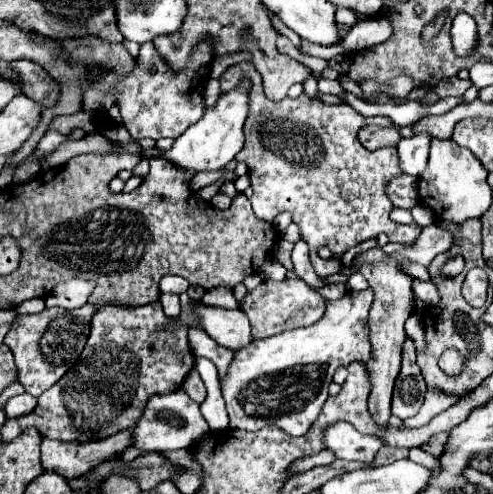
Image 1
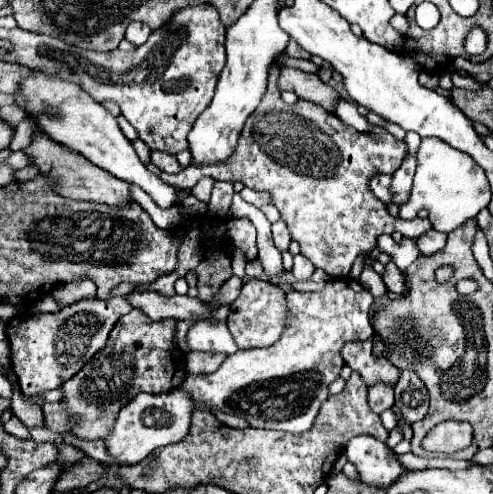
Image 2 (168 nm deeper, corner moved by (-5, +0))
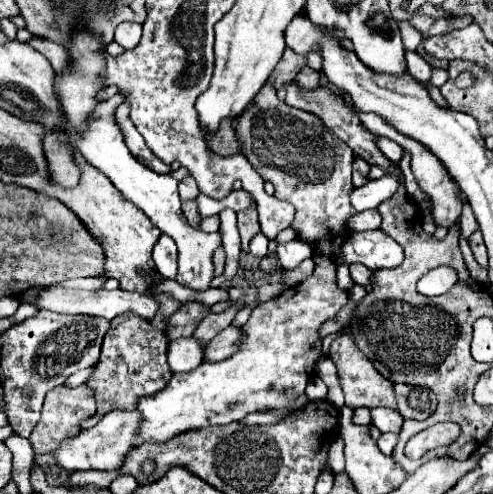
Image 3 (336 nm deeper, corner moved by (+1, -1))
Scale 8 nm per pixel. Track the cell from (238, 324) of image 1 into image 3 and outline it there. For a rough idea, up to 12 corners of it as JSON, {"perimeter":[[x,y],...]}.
{"perimeter":[[50,286],[38,308],[112,320],[154,318],[160,302],[128,290]]}

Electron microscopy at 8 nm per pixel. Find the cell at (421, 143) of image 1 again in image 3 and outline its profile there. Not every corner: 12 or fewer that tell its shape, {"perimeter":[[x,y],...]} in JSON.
{"perimeter":[[386,174],[352,192],[358,212],[378,208],[400,186],[398,174]]}

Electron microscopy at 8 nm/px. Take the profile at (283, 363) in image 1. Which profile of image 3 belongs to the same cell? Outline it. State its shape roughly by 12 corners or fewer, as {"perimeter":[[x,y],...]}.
{"perimeter":[[336,266],[260,302],[242,350],[140,398],[140,438],[290,410],[348,302]]}

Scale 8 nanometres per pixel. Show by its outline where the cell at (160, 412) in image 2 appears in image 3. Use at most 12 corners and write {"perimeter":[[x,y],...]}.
{"perimeter":[[112,410],[56,450],[66,470],[118,470],[140,410]]}

